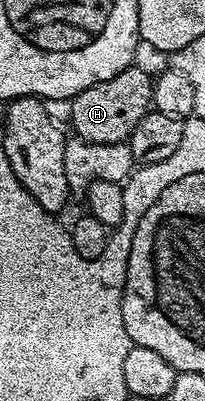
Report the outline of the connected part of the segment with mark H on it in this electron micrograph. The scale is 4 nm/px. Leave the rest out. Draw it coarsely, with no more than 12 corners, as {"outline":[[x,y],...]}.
{"outline":[[133,64],[75,91],[71,133],[127,142],[152,109],[153,81]]}

